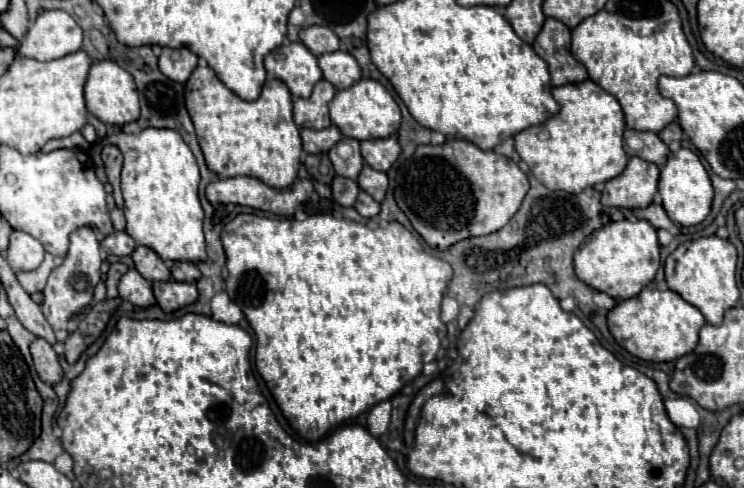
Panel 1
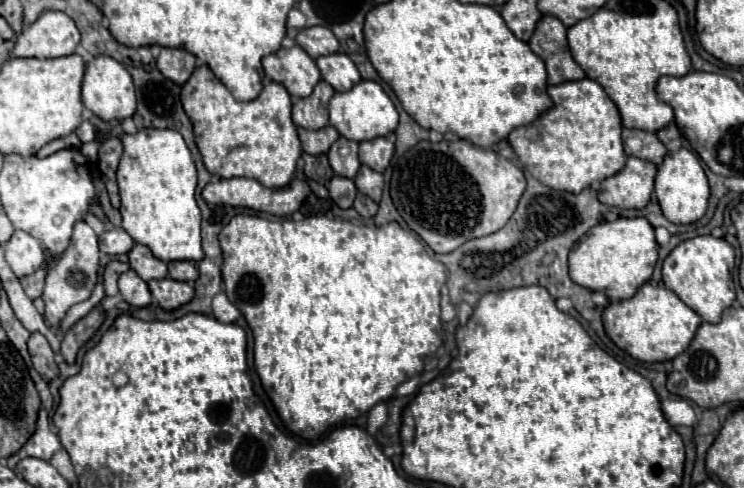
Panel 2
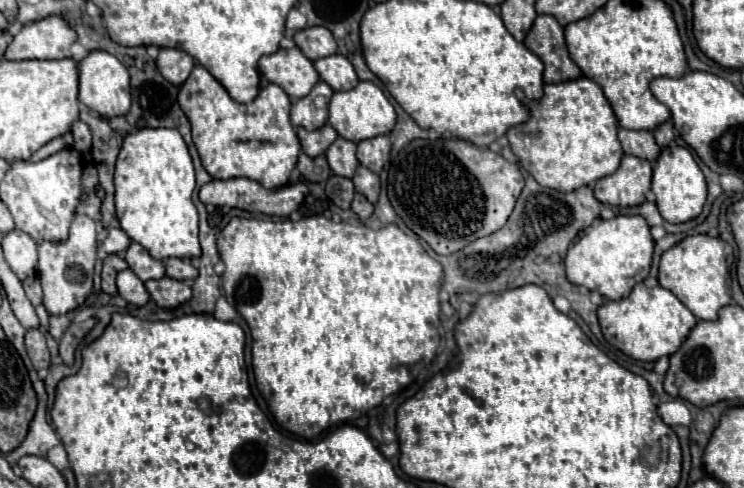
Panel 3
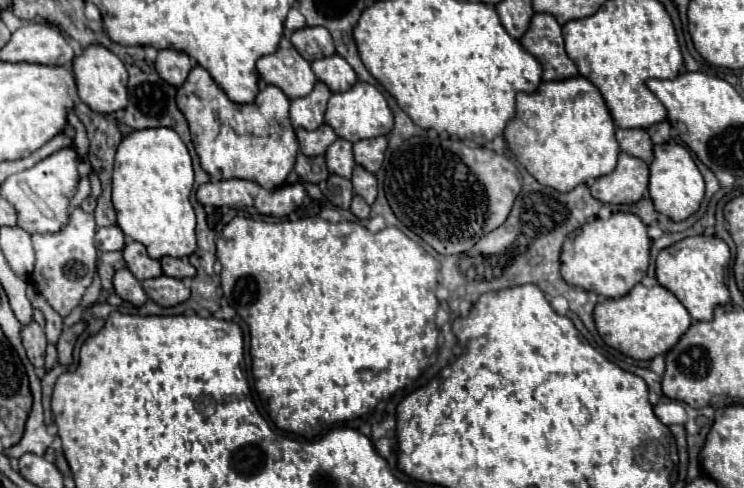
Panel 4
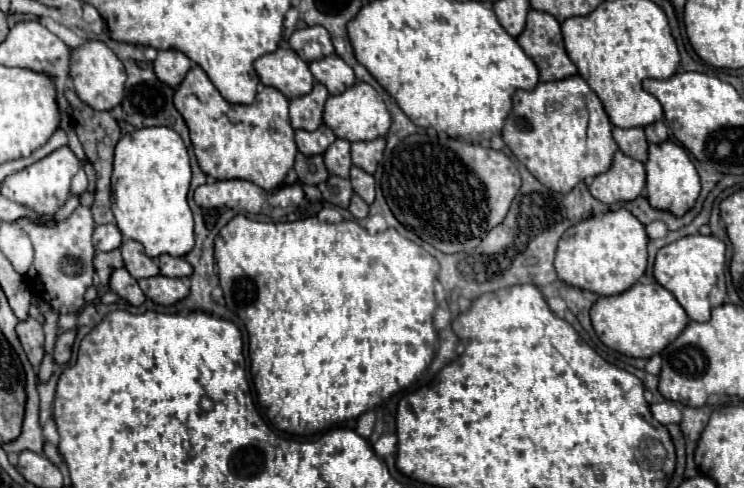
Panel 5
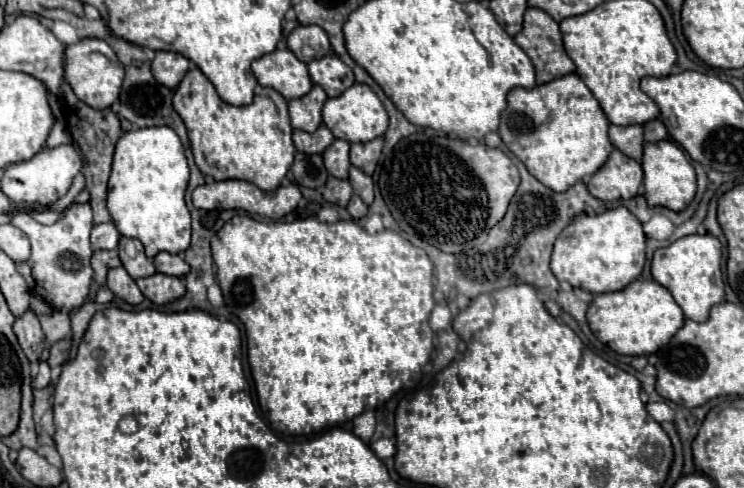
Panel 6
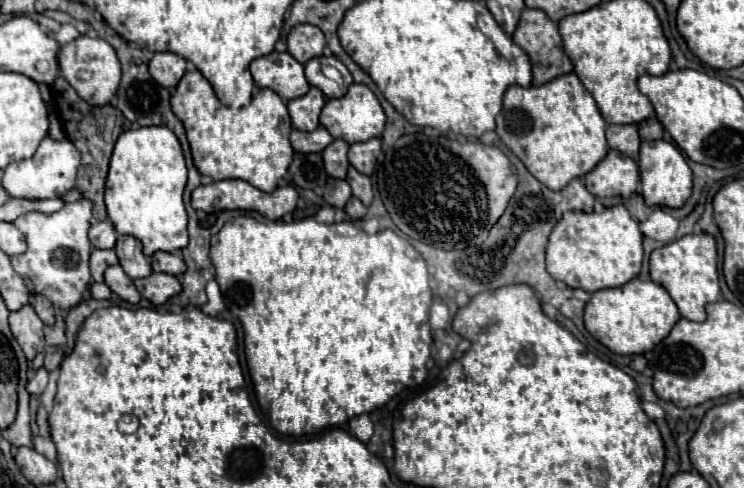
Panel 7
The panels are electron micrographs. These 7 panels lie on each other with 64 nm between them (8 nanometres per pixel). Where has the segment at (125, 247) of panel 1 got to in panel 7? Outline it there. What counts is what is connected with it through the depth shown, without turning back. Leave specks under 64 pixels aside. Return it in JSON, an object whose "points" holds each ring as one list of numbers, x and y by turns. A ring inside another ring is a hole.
{"points":[[110,220,94,222,90,228,90,242,94,248,114,248,116,244,116,230]]}

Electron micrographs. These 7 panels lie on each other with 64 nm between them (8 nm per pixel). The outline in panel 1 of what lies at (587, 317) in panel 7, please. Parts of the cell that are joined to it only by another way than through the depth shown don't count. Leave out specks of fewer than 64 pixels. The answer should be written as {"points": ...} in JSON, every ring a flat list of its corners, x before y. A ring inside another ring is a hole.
{"points":[[644,288,638,296,618,302,608,314,608,328,614,340,630,354,650,362,672,362,690,354,698,344,700,328,706,324,702,312,688,304,680,294,672,290]]}

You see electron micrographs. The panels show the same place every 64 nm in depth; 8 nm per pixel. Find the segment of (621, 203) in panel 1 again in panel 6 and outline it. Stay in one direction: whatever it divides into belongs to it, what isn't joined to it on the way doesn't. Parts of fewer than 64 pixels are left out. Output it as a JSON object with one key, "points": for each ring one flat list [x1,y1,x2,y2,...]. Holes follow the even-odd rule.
{"points":[[614,150,608,162,590,178,588,190,602,202,614,202,620,198,628,200,638,196,642,182,642,164,624,156,620,150]]}

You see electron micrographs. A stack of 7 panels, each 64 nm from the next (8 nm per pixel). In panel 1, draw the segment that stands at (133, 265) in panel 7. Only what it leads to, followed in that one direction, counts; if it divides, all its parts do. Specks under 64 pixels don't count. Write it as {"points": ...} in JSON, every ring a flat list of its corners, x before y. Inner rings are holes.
{"points":[[138,246,132,254,136,270,150,282,166,282,170,280,170,270,168,266,160,260,160,256,146,246]]}

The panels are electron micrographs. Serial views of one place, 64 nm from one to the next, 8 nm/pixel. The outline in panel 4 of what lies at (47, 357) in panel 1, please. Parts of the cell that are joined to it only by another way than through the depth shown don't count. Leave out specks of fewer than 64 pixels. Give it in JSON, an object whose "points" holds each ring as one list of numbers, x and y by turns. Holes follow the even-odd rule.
{"points":[[32,322,28,326,22,326,22,342,28,354,28,360,34,368,44,368,44,356,46,356,46,336,44,330]]}

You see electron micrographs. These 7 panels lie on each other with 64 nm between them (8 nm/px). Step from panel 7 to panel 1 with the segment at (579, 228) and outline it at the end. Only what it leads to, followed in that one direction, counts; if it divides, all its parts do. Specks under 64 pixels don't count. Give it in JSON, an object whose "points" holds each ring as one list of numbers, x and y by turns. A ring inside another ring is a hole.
{"points":[[610,222,602,230,596,230,582,242,574,254,576,276,586,282,590,288,610,294,616,300,626,300,636,296,644,286,648,286,660,268,660,244,656,228,646,222]]}

